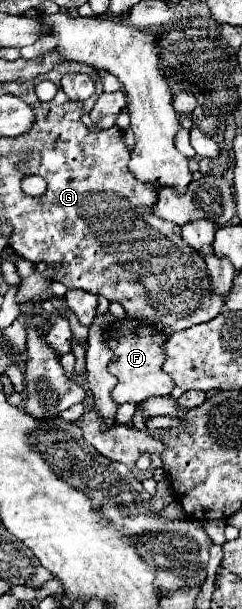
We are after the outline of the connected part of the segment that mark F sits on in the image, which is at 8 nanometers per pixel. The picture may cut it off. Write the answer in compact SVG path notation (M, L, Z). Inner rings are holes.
M142 322L142 334L140 332L120 334L114 330L108 332L108 344L114 350L114 358L110 362L110 374L118 378L118 384L112 390L112 400L116 404L124 404L124 402L138 404L146 398L166 396L172 392L174 388L172 378L162 372L162 362L164 362L162 342L166 342L166 338L158 336L158 330L152 330L152 326L146 326L146 322Z

